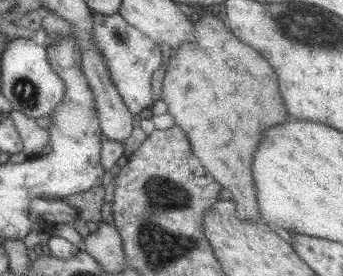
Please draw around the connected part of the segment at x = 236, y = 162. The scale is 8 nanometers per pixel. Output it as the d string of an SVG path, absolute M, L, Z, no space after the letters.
M203 16L195 22L195 40L185 42L169 56L169 66L165 70L161 100L167 104L167 113L171 114L177 125L189 139L191 150L201 161L205 171L213 176L223 188L231 191L236 203L236 215L243 220L263 221L257 208L256 188L253 180L253 150L261 140L261 132L269 126L283 124L287 120L287 110L279 92L277 74L269 62L257 54L249 44L237 40L233 32L217 16Z

